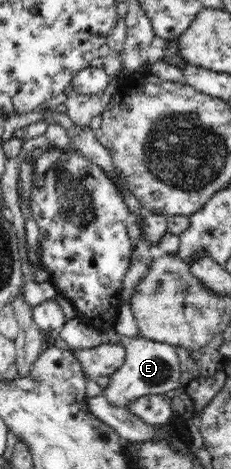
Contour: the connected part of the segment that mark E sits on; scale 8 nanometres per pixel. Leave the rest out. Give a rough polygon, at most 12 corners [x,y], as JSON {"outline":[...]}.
{"outline":[[121,340],[124,364],[102,394],[116,406],[182,385],[178,350]]}

